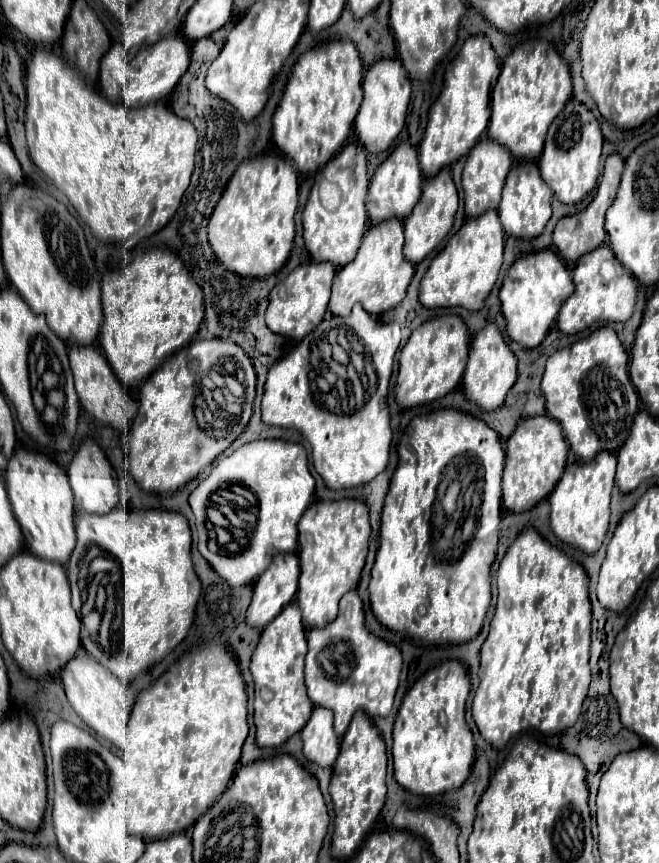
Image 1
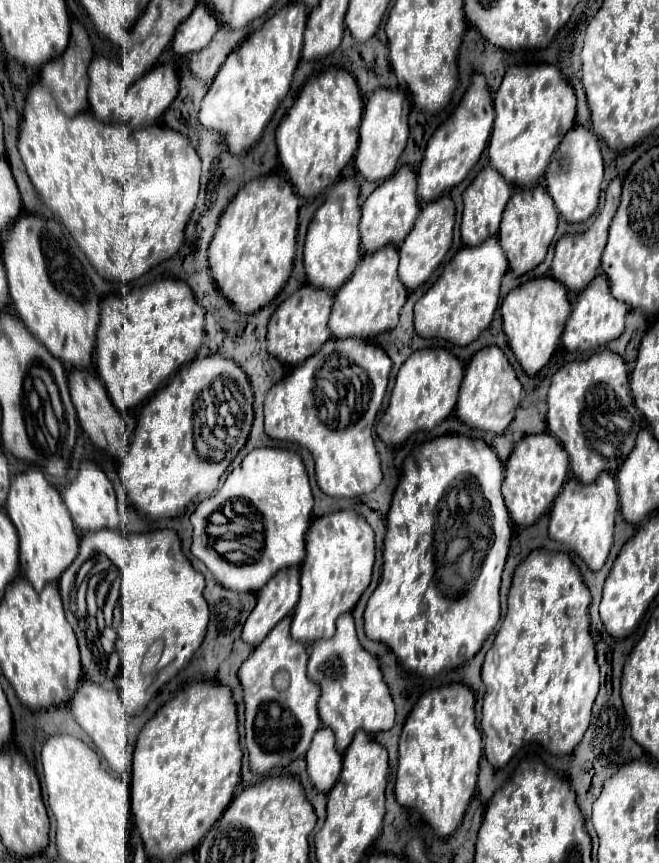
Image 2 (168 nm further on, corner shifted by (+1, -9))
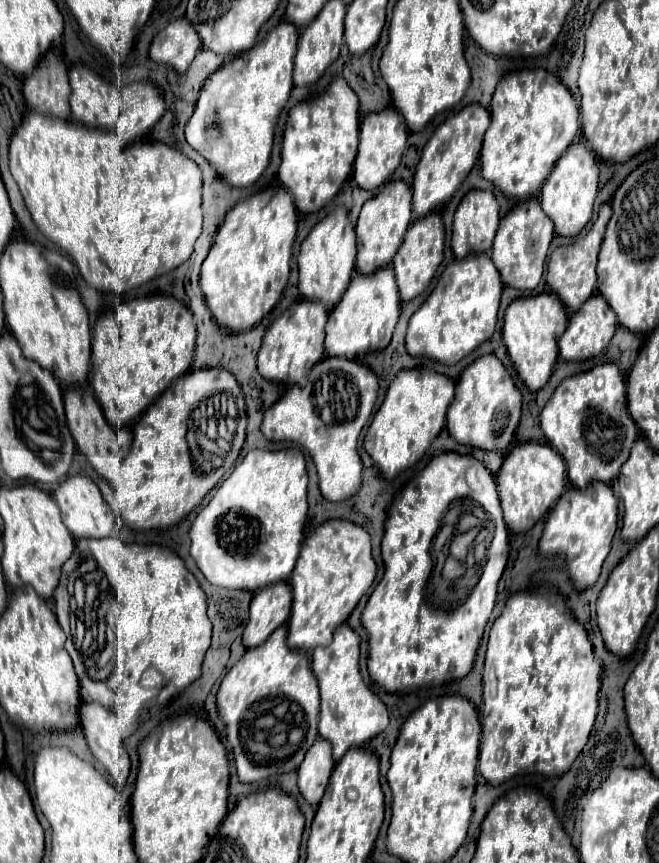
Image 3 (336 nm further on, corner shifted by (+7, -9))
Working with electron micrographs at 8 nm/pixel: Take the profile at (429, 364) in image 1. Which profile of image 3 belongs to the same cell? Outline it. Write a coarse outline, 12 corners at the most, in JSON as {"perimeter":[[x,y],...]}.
{"perimeter":[[402,369],[364,439],[382,477],[426,453],[456,385]]}

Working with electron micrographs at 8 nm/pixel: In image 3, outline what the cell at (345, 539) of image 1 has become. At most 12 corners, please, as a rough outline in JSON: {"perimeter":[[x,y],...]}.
{"perimeter":[[330,519],[290,577],[288,645],[330,645],[376,577],[370,535]]}

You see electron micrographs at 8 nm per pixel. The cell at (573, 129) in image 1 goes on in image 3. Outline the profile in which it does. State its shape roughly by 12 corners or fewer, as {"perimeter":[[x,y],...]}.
{"perimeter":[[574,141],[542,187],[558,235],[592,219],[598,161]]}

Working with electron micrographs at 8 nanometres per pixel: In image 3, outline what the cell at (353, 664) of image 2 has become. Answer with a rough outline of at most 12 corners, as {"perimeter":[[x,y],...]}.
{"perimeter":[[346,623],[314,649],[318,733],[334,761],[388,727]]}

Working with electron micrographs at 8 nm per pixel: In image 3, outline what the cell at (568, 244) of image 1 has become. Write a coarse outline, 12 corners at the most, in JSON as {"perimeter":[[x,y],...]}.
{"perimeter":[[606,201],[584,239],[556,247],[546,283],[572,311],[594,293],[612,217]]}

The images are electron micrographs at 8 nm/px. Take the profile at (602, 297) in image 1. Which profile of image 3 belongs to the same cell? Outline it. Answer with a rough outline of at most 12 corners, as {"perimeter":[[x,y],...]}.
{"perimeter":[[594,293],[558,341],[566,361],[588,359],[610,343],[618,317]]}

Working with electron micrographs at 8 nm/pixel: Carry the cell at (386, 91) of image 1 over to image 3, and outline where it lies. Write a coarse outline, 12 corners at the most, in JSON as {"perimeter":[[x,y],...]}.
{"perimeter":[[398,109],[360,123],[354,181],[378,189],[402,159],[408,125]]}

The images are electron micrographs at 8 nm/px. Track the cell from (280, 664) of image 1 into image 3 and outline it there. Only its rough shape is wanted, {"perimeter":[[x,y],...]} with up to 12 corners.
{"perimeter":[[286,627],[218,689],[242,783],[298,769],[320,693]]}

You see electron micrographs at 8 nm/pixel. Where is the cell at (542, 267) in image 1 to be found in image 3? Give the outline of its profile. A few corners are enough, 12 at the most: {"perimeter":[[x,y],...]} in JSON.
{"perimeter":[[558,295],[514,299],[502,339],[530,391],[546,385],[566,331]]}

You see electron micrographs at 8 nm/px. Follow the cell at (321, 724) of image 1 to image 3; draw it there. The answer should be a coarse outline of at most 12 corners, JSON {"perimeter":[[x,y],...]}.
{"perimeter":[[318,737],[298,767],[298,789],[320,803],[334,769],[330,743]]}

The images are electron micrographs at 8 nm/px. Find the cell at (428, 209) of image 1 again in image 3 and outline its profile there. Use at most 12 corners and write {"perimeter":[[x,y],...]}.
{"perimeter":[[434,211],[412,223],[392,261],[402,301],[430,285],[444,257]]}

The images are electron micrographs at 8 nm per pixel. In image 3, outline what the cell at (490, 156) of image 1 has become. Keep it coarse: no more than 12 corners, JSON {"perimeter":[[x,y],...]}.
{"perimeter":[[472,189],[454,215],[458,259],[492,247],[500,207],[492,189]]}

